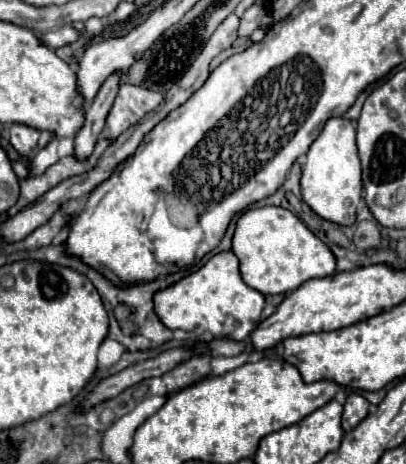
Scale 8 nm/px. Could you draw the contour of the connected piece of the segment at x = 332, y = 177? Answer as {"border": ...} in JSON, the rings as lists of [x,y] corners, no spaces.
{"border":[[[331,117],[319,137],[307,151],[307,163],[303,165],[301,193],[303,201],[323,219],[337,225],[355,223],[355,207],[361,201],[361,165],[355,143],[355,127],[345,117]]]}

